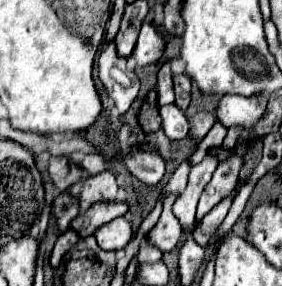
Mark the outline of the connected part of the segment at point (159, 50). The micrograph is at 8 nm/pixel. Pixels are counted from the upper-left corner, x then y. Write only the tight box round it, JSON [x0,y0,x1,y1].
[134,22,164,66]

